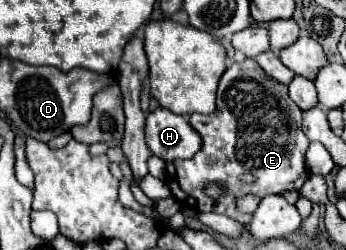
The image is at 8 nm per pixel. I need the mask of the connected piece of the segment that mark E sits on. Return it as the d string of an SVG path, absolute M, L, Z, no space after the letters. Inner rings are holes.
M256 60L230 64L218 84L216 110L208 116L192 114L190 124L202 136L202 150L190 160L170 162L166 182L182 204L198 212L218 212L242 224L250 224L252 214L244 214L236 208L238 196L256 194L264 198L266 194L300 190L308 180L304 150L308 150L310 140L302 132L302 110L290 100L288 88L266 76ZM208 156L216 156L218 162L208 164ZM244 172L254 174L256 182L240 184L238 176ZM210 182L222 186L224 194L220 198L212 198L204 192Z

